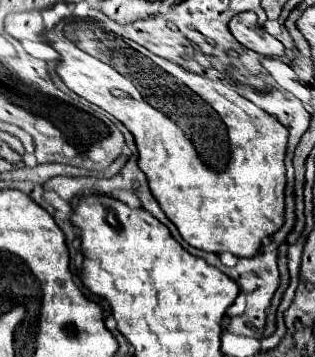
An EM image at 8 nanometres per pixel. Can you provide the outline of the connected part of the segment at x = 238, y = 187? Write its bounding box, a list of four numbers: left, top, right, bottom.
[45,23,289,257]

